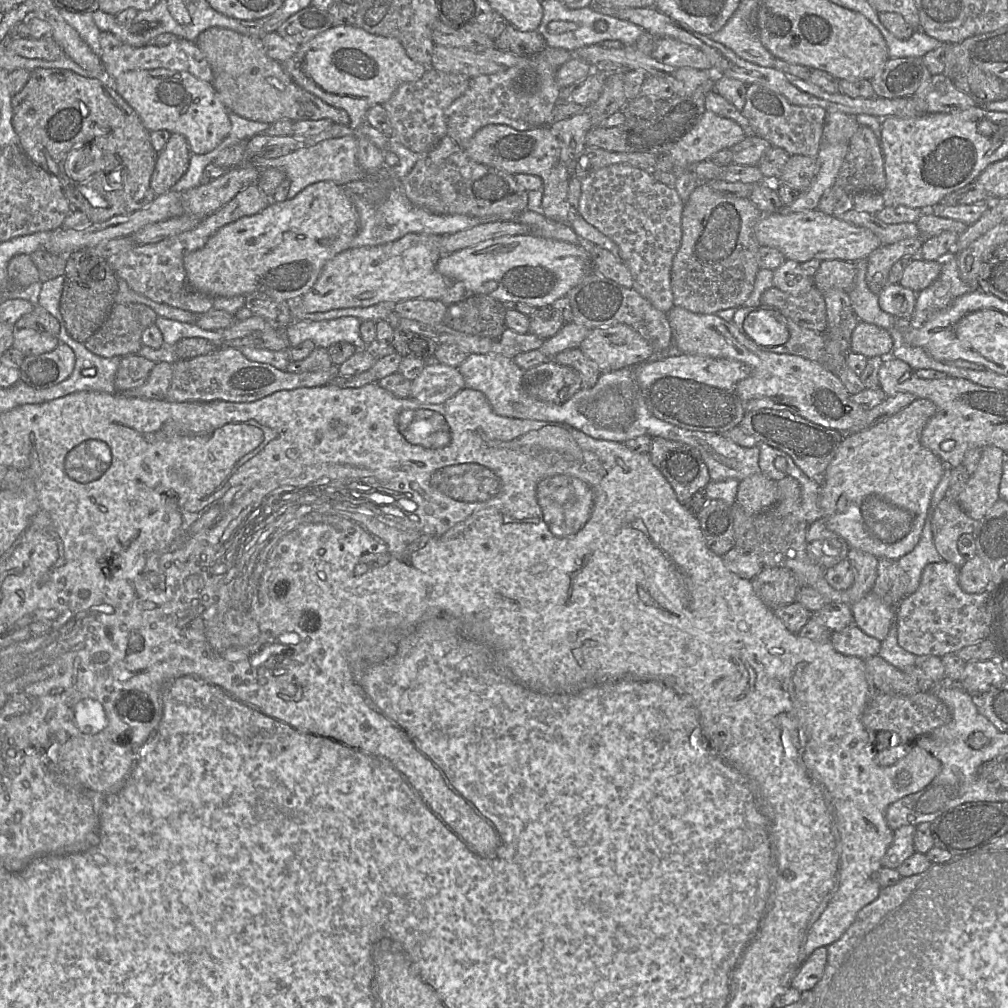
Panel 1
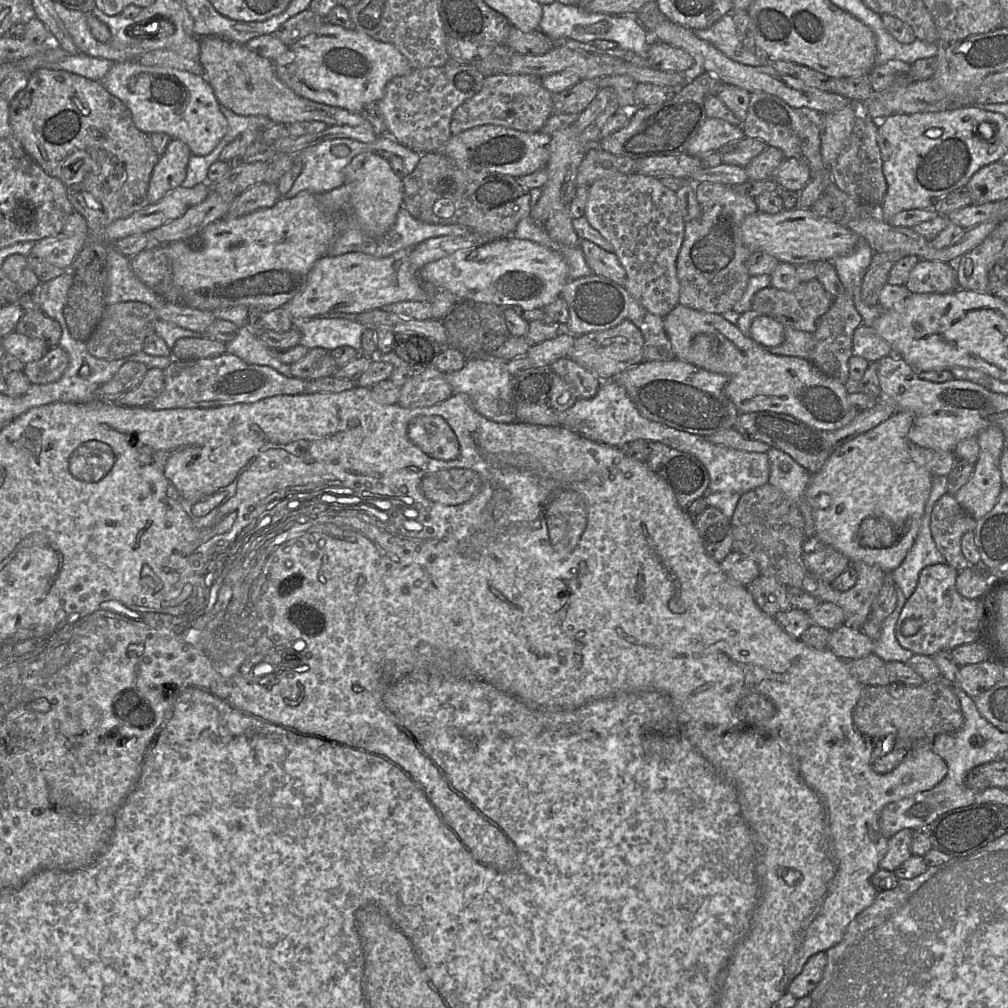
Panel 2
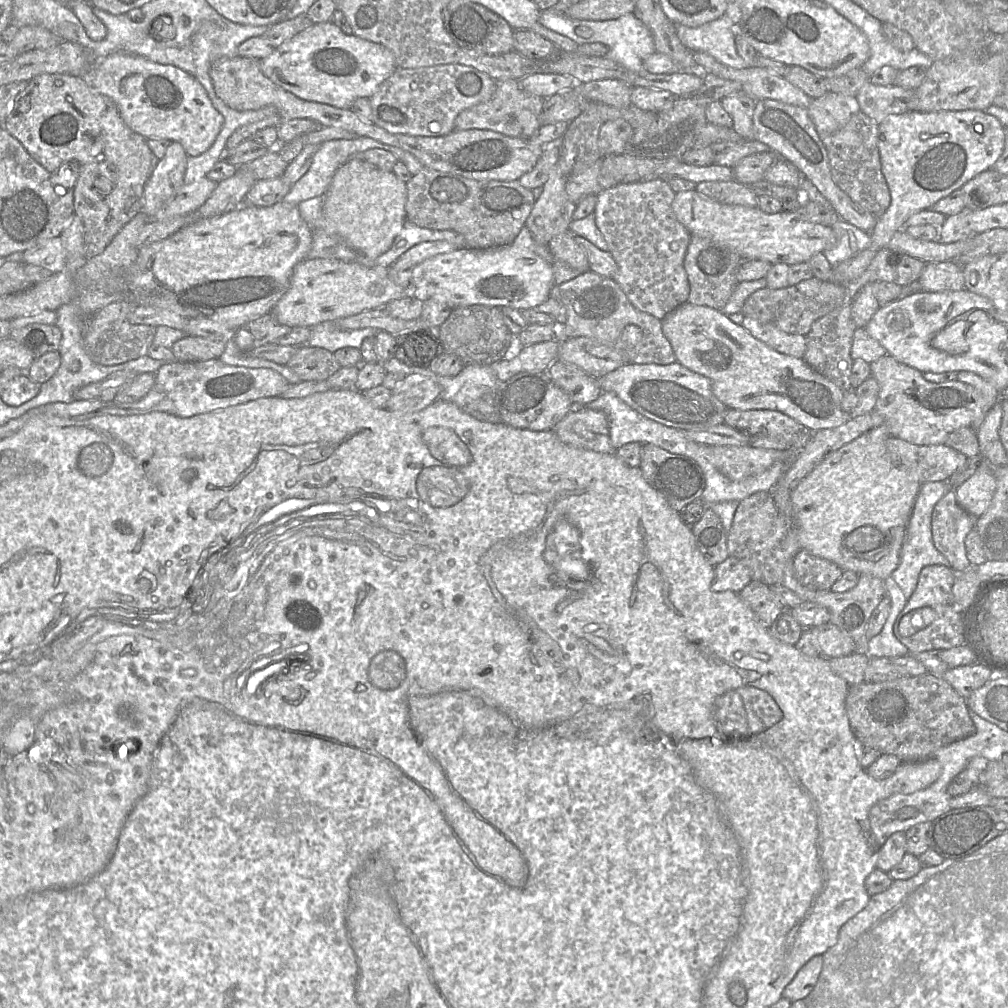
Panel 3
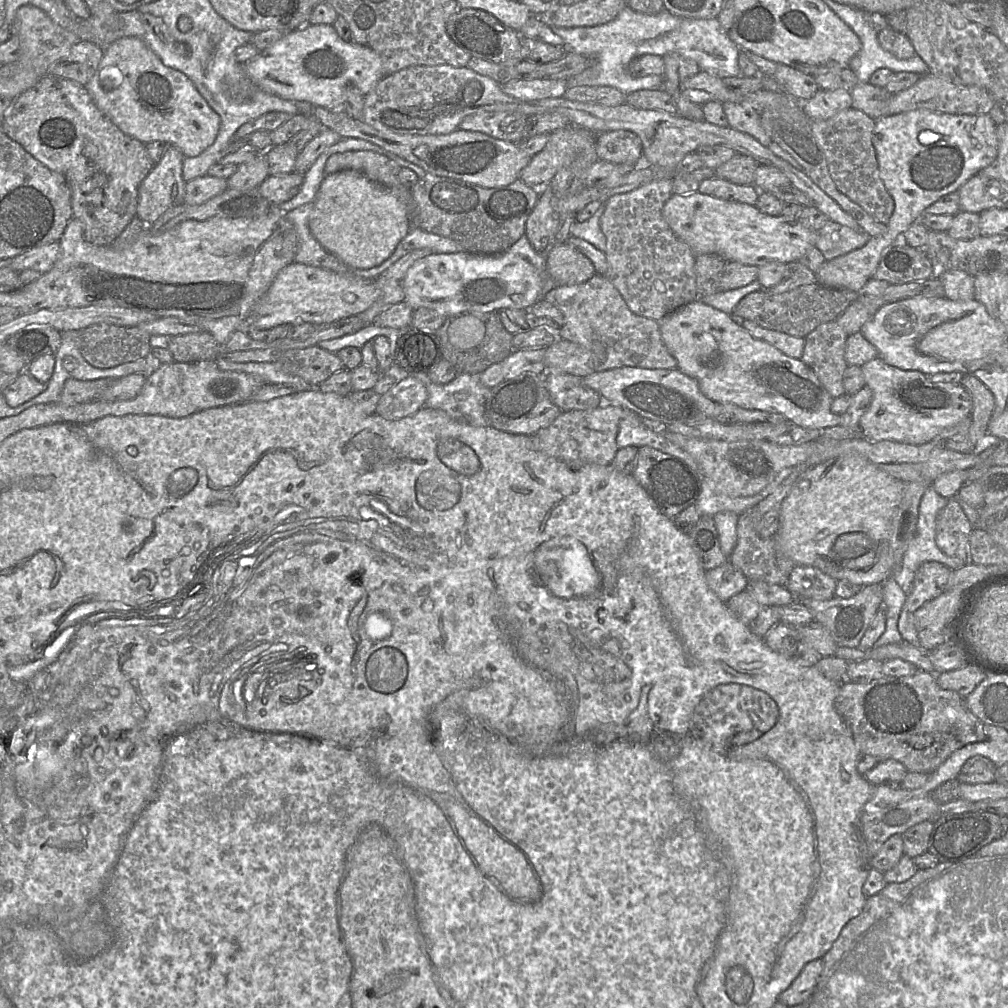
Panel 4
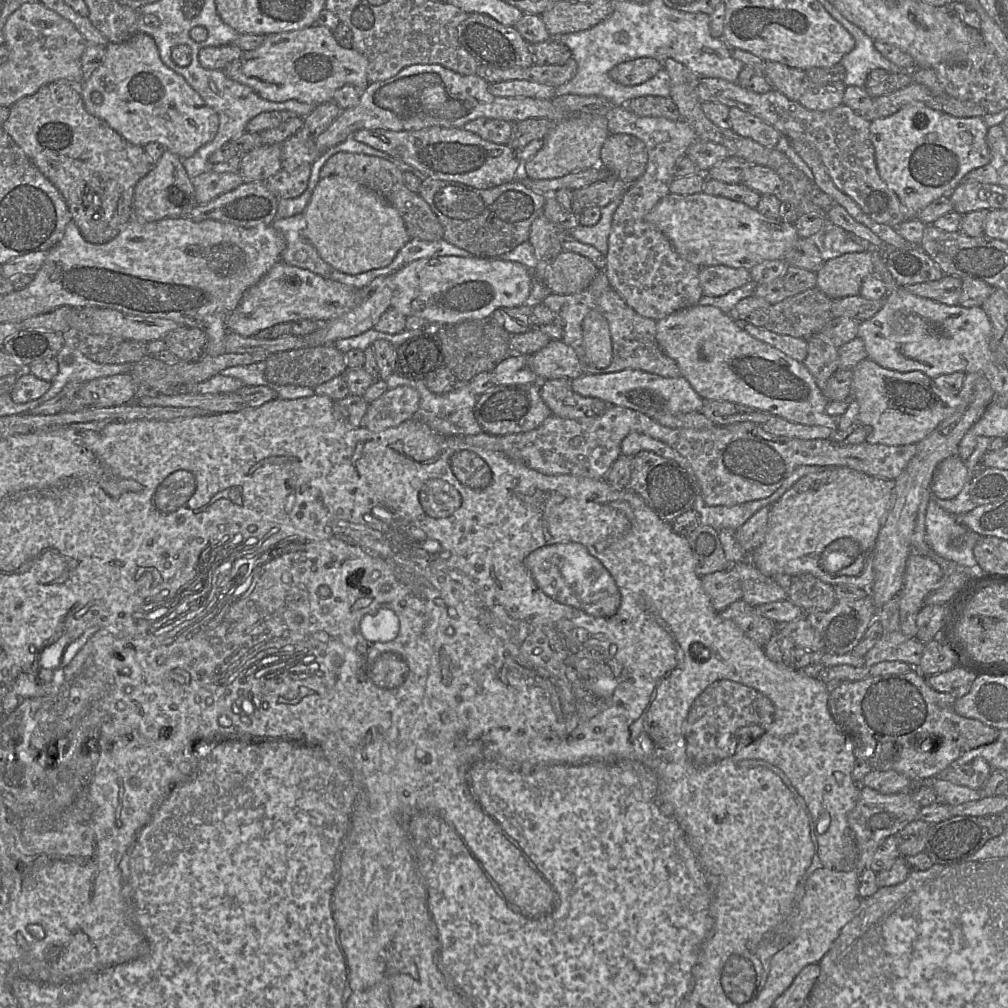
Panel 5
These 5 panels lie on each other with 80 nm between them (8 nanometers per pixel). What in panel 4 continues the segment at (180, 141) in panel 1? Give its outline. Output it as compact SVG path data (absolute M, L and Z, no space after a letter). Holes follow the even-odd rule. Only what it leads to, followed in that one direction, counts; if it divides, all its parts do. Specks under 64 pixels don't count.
M168 145L162 158L139 186L137 217L152 224L167 210L184 204L186 183L183 179L185 156Z

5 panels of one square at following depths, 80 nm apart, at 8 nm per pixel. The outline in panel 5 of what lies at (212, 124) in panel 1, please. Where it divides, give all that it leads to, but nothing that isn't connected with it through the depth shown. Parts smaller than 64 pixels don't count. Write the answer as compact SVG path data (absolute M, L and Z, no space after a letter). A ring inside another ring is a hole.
M136 33L125 42L108 43L104 48L105 55L101 65L88 80L77 85L87 112L104 120L130 143L144 146L150 142L158 142L181 159L193 156L198 149L214 139L220 124L217 112L204 102L181 75L162 62L151 36Z

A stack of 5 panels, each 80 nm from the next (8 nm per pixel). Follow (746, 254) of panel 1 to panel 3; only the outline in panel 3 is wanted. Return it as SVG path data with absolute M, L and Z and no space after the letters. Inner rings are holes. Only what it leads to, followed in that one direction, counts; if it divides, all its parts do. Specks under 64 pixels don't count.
M735 180L704 181L696 184L695 191L722 204L757 207L758 196L750 185ZM691 235L684 258L684 268L690 286L688 302L721 310L739 283L736 278L736 268L740 259L739 254L724 245L708 238Z

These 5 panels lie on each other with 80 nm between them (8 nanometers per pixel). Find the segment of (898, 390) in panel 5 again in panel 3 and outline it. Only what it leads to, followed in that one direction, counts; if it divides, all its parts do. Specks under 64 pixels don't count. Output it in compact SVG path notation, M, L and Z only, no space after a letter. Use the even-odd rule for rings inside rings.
M888 354L870 363L870 370L879 385L873 411L884 418L883 425L888 428L891 437L915 445L940 445L950 433L984 420L982 395L974 387L959 380L929 382L919 370L898 362Z

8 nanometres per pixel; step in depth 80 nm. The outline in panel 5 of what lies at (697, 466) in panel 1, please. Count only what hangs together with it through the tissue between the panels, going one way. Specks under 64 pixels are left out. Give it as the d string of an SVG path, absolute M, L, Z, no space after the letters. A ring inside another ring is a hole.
M640 451L632 458L631 479L627 488L638 494L660 519L670 524L693 508L700 494L700 486L691 467L682 467L676 461L651 451Z

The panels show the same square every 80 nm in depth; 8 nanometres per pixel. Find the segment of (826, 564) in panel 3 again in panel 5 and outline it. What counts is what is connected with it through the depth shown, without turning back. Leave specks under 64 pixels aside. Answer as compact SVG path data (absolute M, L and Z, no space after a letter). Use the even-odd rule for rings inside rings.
M810 573L792 577L788 600L804 610L828 611L837 602L834 586Z

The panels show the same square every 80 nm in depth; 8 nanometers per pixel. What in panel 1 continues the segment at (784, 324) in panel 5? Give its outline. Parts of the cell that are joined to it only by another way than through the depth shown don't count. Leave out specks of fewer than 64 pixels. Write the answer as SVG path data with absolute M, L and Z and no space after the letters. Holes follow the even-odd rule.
M813 286L801 296L793 296L771 287L761 295L761 304L774 308L802 328L825 333L827 313L824 295Z

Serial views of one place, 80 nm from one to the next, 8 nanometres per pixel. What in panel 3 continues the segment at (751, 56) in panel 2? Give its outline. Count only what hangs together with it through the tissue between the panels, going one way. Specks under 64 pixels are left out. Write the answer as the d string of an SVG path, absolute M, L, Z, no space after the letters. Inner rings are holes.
M725 14L699 27L676 25L676 32L681 43L692 52L705 52L735 69L747 67L736 50L735 27Z

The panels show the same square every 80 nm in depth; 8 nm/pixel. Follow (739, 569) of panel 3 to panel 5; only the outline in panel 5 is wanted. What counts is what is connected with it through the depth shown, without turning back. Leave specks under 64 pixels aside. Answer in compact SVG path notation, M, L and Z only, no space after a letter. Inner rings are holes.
M729 569L707 574L701 579L703 589L717 612L742 598L742 588L738 577Z

